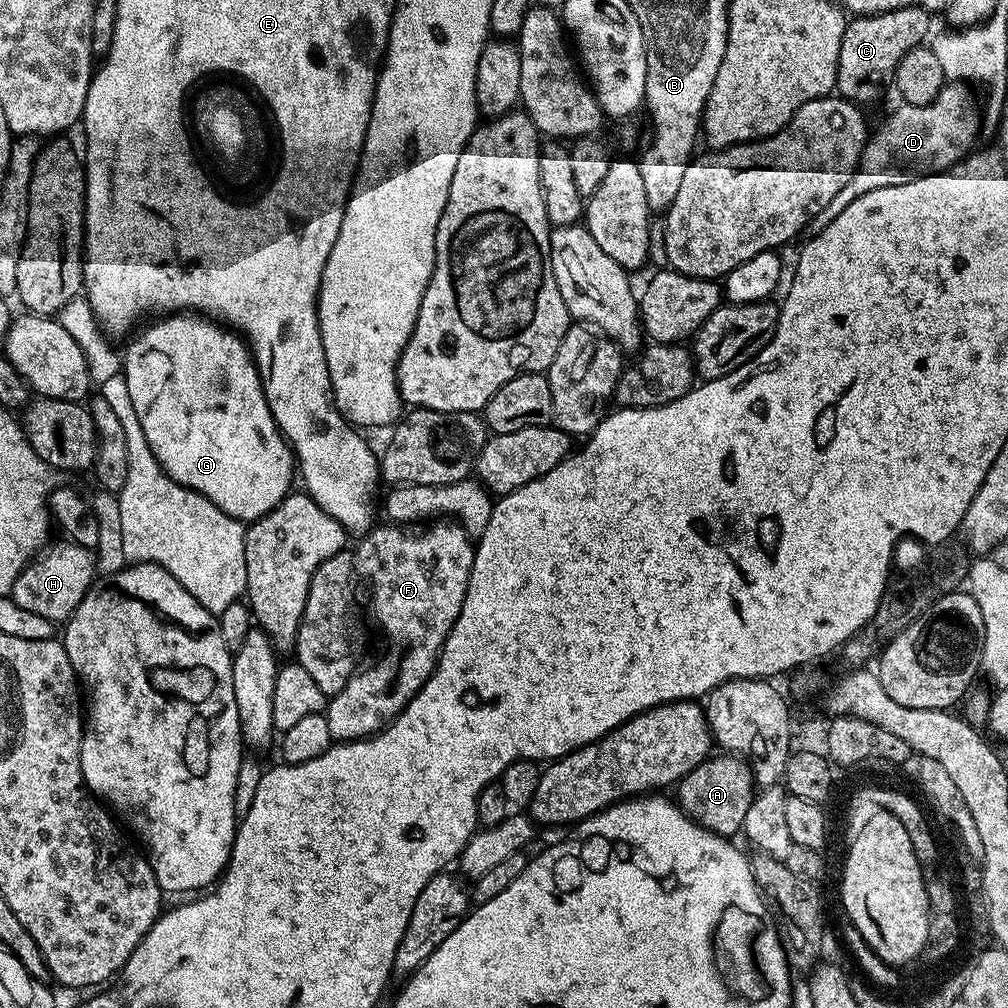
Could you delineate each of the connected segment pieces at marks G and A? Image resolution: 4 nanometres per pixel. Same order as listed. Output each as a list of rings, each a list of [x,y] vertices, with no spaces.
[[[168,314],[157,320],[160,321],[150,325],[149,328],[141,327],[140,336],[133,335],[127,341],[128,349],[123,349],[122,352],[122,374],[126,378],[126,387],[130,390],[134,410],[138,414],[138,423],[142,425],[142,434],[146,434],[146,442],[150,442],[150,450],[154,458],[158,458],[162,470],[167,476],[174,478],[174,482],[210,498],[210,502],[214,502],[218,510],[230,514],[235,520],[241,522],[260,520],[267,512],[277,508],[284,501],[284,497],[293,491],[294,453],[288,441],[284,439],[284,435],[280,433],[275,418],[270,414],[270,406],[266,402],[264,393],[264,383],[260,380],[260,371],[252,358],[252,349],[248,347],[243,335],[237,334],[223,323],[209,320],[199,314]]]
[[[712,754],[696,767],[693,772],[686,774],[675,785],[674,799],[679,804],[681,810],[687,814],[695,824],[701,824],[706,830],[710,830],[719,836],[729,838],[735,837],[735,832],[739,833],[746,822],[746,810],[750,810],[750,802],[755,798],[758,785],[752,777],[752,768],[748,761],[741,756],[731,754]]]

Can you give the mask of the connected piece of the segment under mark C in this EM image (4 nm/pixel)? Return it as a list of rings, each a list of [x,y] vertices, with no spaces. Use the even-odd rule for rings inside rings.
[[[906,6],[898,10],[883,12],[877,16],[857,16],[849,19],[844,25],[842,50],[838,50],[838,74],[836,75],[835,91],[843,99],[850,100],[857,106],[874,103],[883,94],[884,87],[887,84],[889,87],[893,83],[900,59],[910,49],[921,47],[929,39],[928,20],[930,20],[930,13],[918,6]]]

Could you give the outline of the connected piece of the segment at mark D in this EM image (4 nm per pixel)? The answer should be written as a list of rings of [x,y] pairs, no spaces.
[[[948,82],[938,98],[926,106],[897,103],[897,108],[889,114],[884,125],[869,135],[852,180],[842,186],[838,194],[834,194],[830,206],[826,206],[822,214],[812,219],[811,231],[819,234],[826,230],[826,226],[830,226],[830,222],[834,222],[834,218],[838,218],[838,214],[842,214],[850,202],[854,202],[854,198],[862,198],[862,194],[870,194],[870,190],[882,190],[882,186],[902,186],[935,172],[946,172],[959,164],[969,155],[973,147],[971,144],[980,132],[980,112],[976,109],[971,90],[963,83]]]

